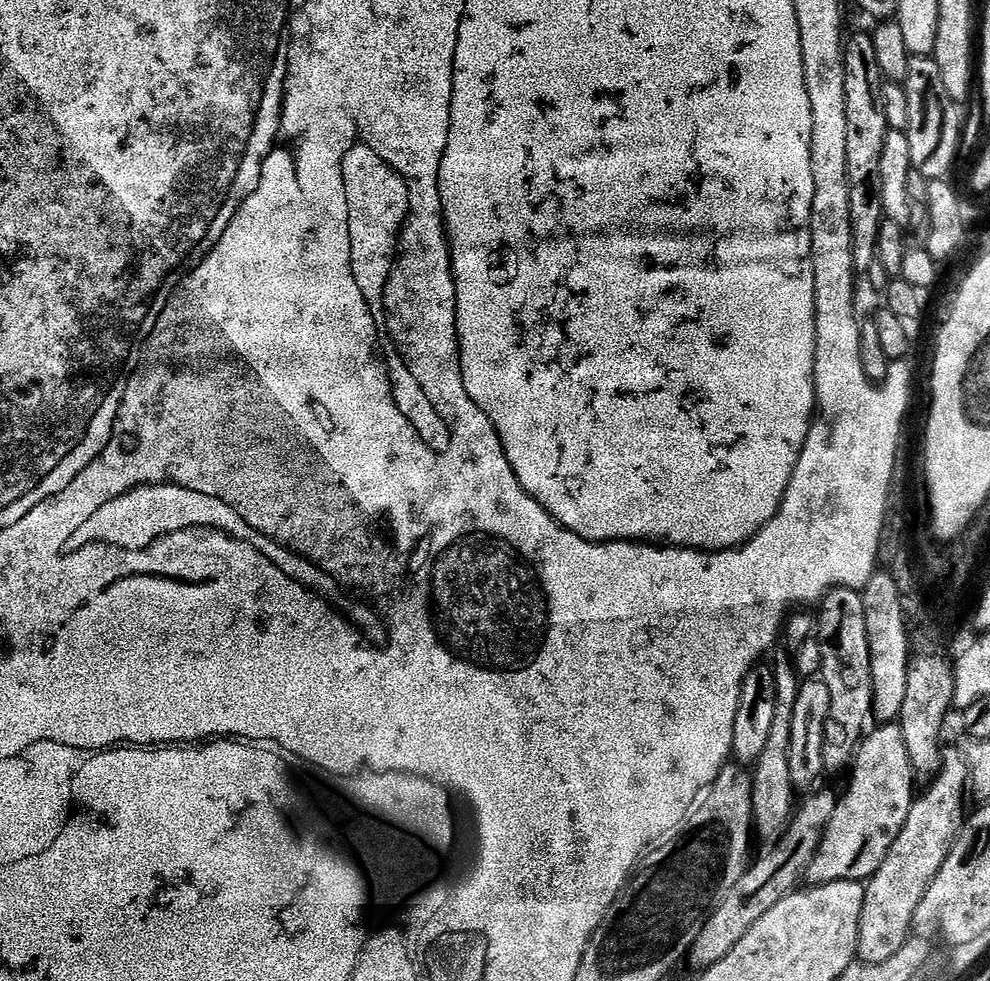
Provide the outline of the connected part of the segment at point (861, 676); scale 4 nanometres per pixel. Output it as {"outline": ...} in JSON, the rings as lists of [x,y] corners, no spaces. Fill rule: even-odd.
{"outline":[[[835,587],[820,601],[818,639],[822,650],[820,676],[826,690],[830,690],[830,724],[834,729],[824,746],[824,771],[832,774],[844,767],[845,771],[853,763],[865,735],[864,727],[873,719],[870,642],[866,634],[864,598],[857,589]]]}

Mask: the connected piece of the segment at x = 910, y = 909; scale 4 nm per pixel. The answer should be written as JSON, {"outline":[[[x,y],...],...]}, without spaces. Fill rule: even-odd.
{"outline":[[[957,747],[946,748],[942,754],[942,766],[938,775],[929,783],[930,787],[924,794],[913,801],[910,814],[907,816],[906,826],[898,834],[890,854],[886,854],[886,862],[872,875],[870,886],[864,889],[864,901],[862,902],[862,918],[858,926],[858,946],[856,955],[863,963],[881,964],[886,962],[886,958],[894,958],[898,950],[907,943],[909,937],[913,935],[912,923],[914,922],[915,910],[922,902],[927,888],[934,882],[935,876],[942,869],[942,864],[951,854],[953,845],[960,837],[960,831],[966,821],[966,811],[964,812],[964,800],[968,798],[969,770]]]}

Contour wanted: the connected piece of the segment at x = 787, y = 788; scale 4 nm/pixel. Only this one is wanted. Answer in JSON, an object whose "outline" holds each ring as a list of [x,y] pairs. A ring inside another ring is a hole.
{"outline":[[[777,649],[772,656],[775,674],[774,721],[769,741],[762,750],[762,756],[754,766],[754,784],[750,786],[752,797],[753,827],[760,837],[777,842],[782,839],[796,808],[796,791],[790,782],[789,746],[790,727],[793,725],[794,705],[800,692],[800,678],[796,674],[793,657],[785,649]]]}

